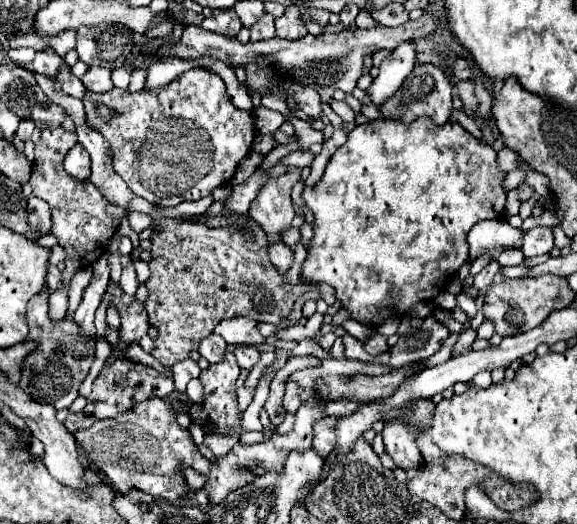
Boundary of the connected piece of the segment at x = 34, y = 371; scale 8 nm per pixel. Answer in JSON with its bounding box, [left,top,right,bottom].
[19,285,97,409]

